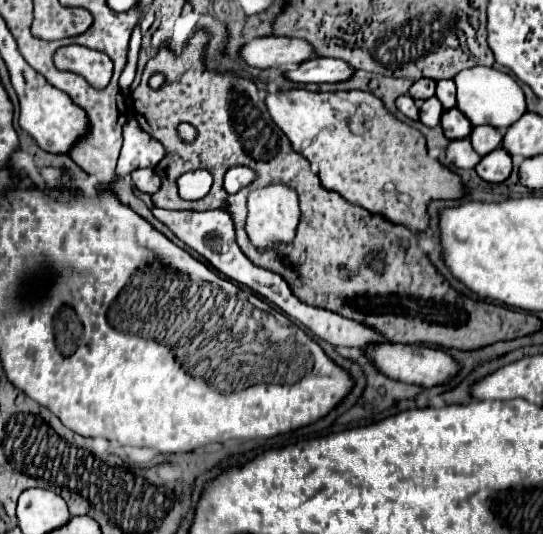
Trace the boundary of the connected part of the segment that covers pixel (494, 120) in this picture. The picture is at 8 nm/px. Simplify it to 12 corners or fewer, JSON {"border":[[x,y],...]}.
{"border":[[476,66],[454,78],[474,126],[510,128],[526,112],[506,72]]}

